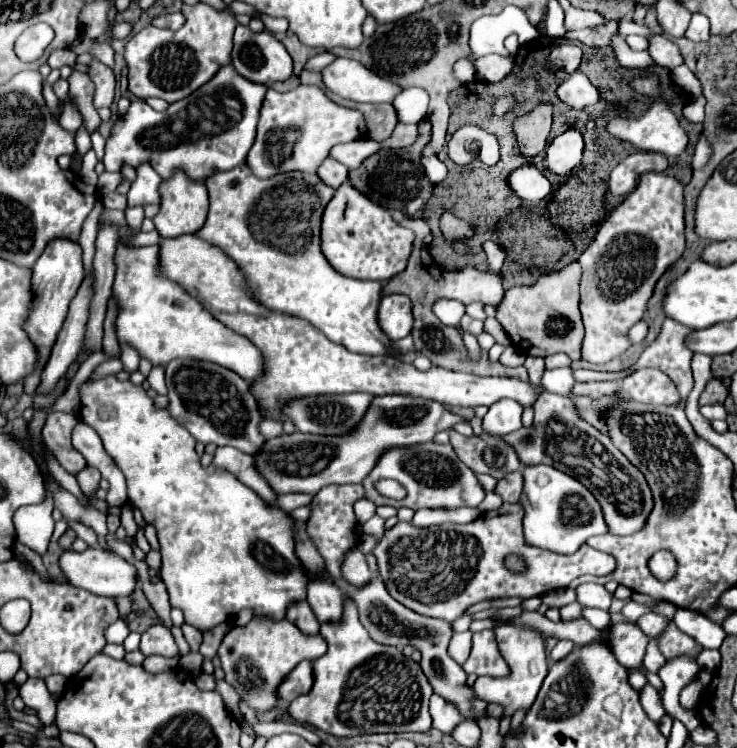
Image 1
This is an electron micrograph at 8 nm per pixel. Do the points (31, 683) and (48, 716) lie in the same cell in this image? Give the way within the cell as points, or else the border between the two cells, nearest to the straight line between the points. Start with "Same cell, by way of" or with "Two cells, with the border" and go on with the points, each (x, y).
Same cell, by way of (40, 699)

